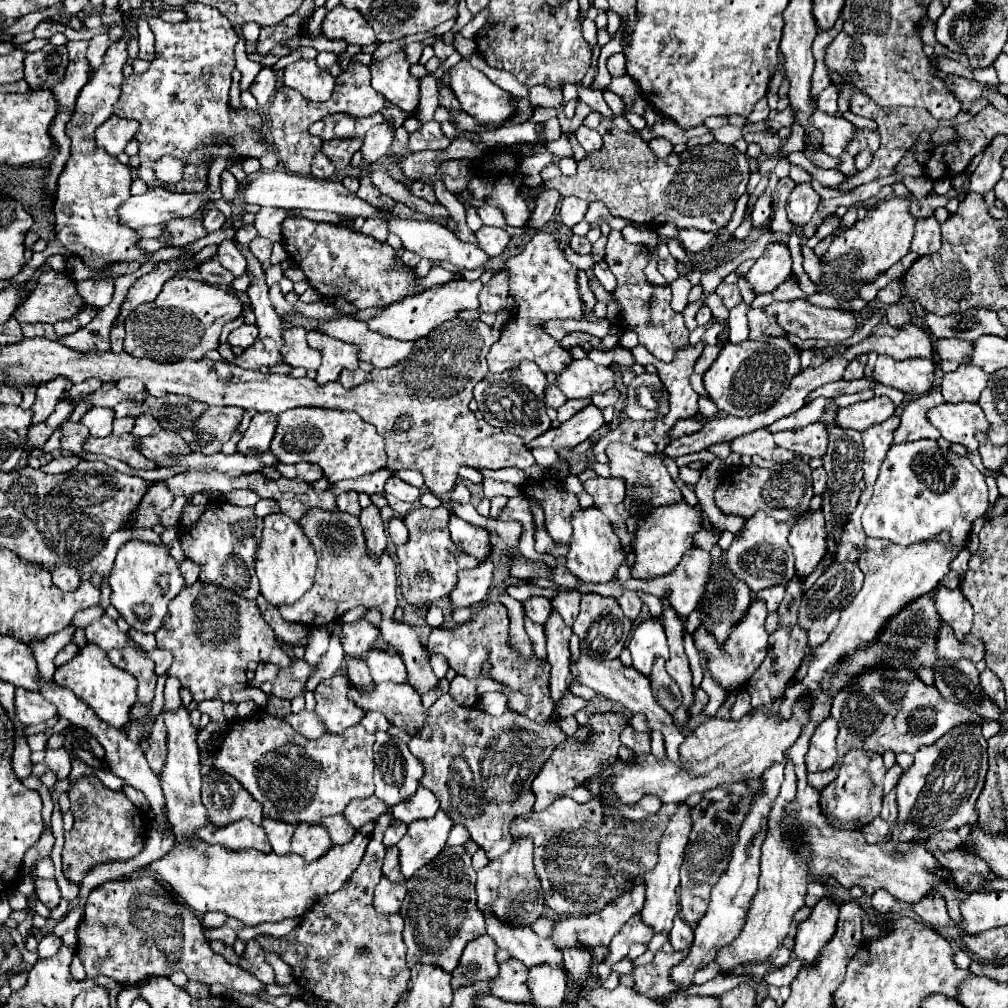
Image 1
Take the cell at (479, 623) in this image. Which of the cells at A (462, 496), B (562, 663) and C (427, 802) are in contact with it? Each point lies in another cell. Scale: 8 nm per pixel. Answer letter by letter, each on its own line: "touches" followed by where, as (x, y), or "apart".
A: apart
B: touches (548, 684)
C: apart

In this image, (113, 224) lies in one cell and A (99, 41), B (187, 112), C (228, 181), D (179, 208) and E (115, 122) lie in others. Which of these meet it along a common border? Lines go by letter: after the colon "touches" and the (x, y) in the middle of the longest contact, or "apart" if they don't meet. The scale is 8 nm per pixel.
A: touches (102, 58)
B: touches (119, 97)
C: apart
D: touches (120, 218)
E: touches (95, 139)

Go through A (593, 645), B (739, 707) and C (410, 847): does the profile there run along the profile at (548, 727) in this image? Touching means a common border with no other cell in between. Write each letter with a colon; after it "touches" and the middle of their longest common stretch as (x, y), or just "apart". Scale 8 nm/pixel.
A: apart
B: apart
C: touches (448, 816)

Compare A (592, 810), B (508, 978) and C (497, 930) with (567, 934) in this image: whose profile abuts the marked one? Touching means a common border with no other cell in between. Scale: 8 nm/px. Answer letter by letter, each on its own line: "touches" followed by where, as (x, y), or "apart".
A: touches (604, 904)
B: apart
C: touches (555, 943)

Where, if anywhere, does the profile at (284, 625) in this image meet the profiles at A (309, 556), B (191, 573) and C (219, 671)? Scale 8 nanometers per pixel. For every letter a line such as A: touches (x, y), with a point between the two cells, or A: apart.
A: touches (268, 600)
B: apart
C: touches (265, 619)

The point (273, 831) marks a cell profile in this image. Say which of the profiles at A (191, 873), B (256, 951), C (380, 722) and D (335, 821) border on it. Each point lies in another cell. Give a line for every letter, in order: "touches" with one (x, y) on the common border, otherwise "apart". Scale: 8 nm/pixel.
A: touches (279, 853)
B: apart
C: apart
D: apart

